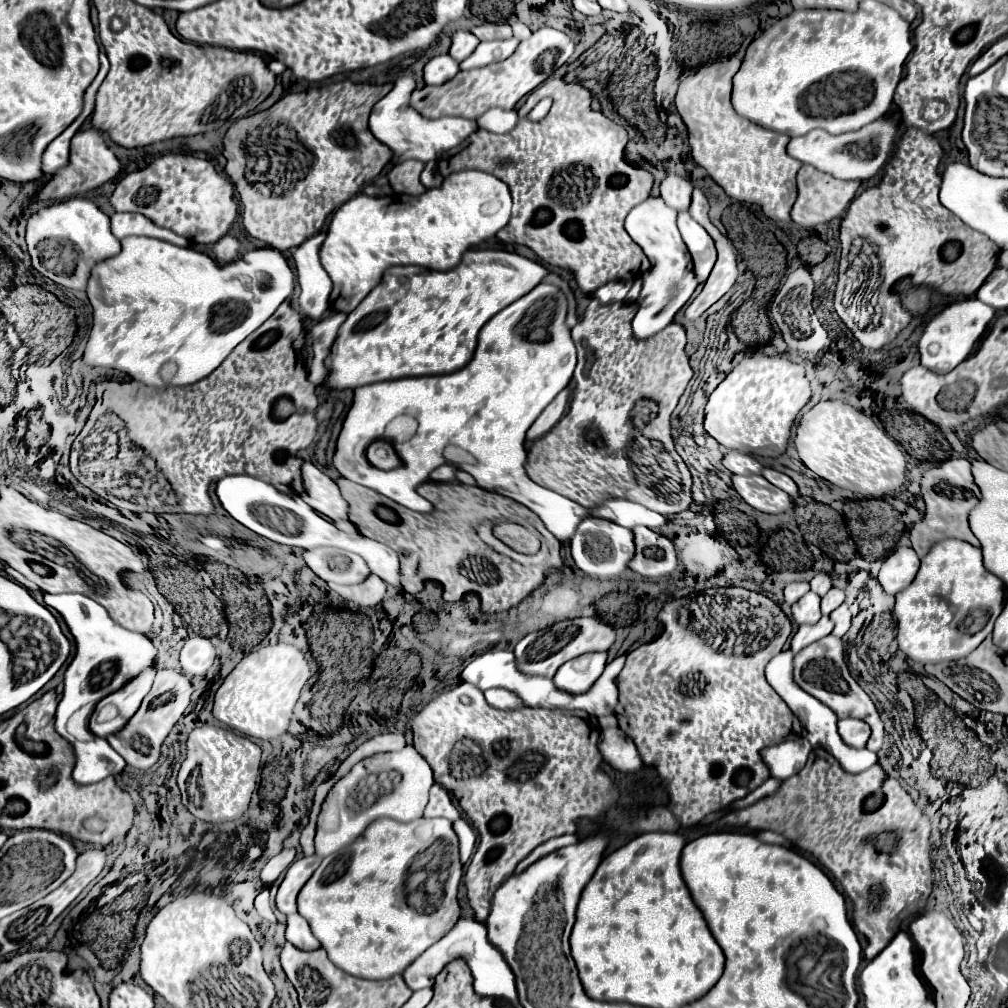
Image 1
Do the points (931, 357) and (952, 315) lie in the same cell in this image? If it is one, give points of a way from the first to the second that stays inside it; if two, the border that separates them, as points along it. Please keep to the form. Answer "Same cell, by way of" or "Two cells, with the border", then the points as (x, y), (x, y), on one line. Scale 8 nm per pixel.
Same cell, by way of (936, 359), (950, 343)

